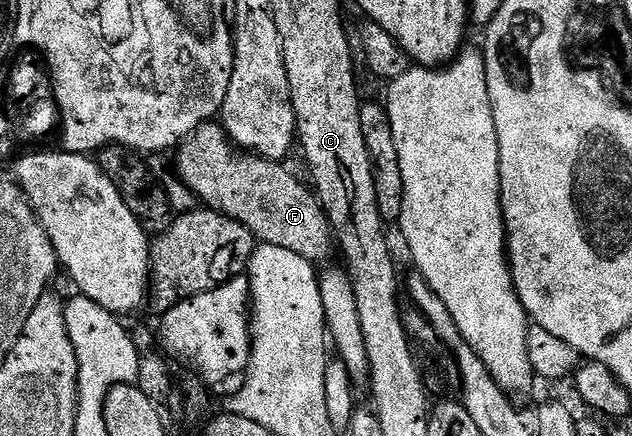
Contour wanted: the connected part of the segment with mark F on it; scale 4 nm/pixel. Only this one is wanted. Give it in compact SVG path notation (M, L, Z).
M220 123L201 125L189 138L181 142L175 156L177 156L176 176L191 187L198 202L217 213L222 213L224 217L243 223L258 242L275 247L287 247L287 251L295 251L295 255L303 255L303 259L314 263L325 261L335 253L335 234L333 228L329 226L329 217L321 208L321 202L317 200L316 192L308 184L305 186L291 170L284 169L286 167L284 164L236 148L230 141L224 125Z

